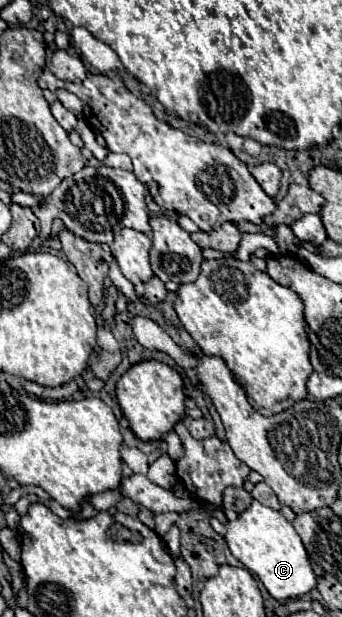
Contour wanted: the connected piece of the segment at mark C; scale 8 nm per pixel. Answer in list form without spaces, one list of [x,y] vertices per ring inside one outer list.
[[[252,500],[252,504],[244,512],[240,512],[234,522],[226,524],[224,538],[232,556],[242,562],[250,574],[260,578],[272,598],[300,598],[316,588],[316,576],[312,572],[306,548],[294,526],[280,512]]]

